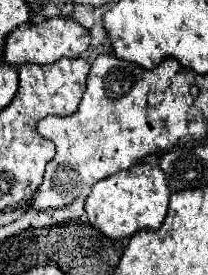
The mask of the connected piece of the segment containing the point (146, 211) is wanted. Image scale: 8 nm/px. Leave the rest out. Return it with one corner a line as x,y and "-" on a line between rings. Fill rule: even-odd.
138,163
130,171
112,175
96,183
86,199
84,211
90,219
90,225
98,229
102,235
110,239
126,239
140,229
156,231
164,223
168,211
168,197
170,187
166,183
164,171
160,171
158,165

